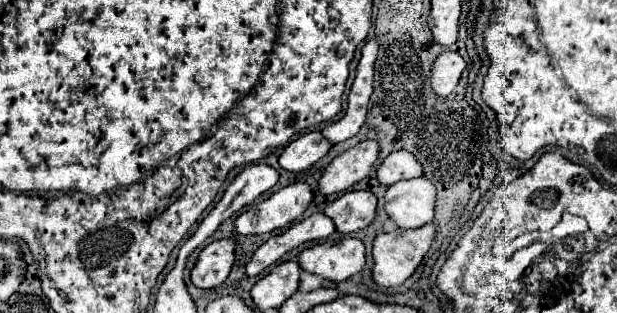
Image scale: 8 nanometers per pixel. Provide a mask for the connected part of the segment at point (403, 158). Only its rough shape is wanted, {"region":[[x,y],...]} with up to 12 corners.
{"region":[[408,151],[390,153],[378,169],[384,185],[424,175]]}

